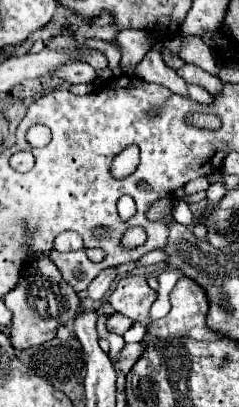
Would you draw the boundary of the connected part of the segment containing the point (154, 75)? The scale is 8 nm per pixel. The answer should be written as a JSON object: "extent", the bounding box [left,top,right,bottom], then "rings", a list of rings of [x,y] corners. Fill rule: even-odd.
{"extent":[137,33,189,97],"rings":[[[151,33],[147,37],[151,39],[151,49],[143,57],[143,61],[137,65],[137,77],[145,79],[149,83],[161,83],[167,89],[171,89],[173,93],[177,93],[181,97],[189,97],[187,83],[175,73],[175,69],[165,65],[163,57],[161,57],[161,43],[157,43],[157,37]]]}

